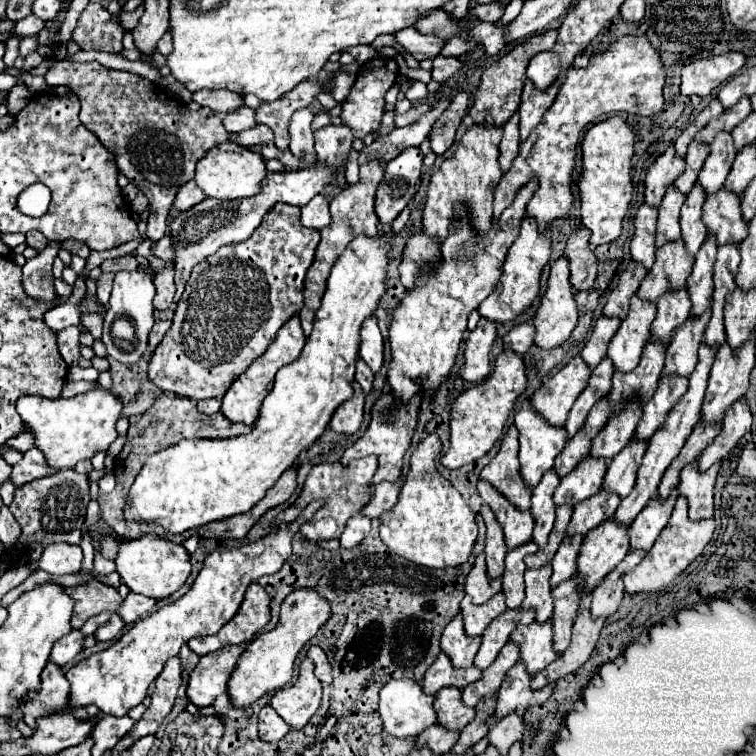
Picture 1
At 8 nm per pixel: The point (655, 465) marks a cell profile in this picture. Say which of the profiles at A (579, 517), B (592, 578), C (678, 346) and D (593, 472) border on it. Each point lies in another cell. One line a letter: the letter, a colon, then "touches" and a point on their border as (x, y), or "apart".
A: touches (617, 507)
B: touches (619, 522)
C: touches (697, 359)
D: apart

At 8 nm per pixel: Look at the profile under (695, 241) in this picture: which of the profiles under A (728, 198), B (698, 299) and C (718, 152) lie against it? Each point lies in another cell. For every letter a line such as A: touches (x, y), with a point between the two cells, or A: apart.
A: touches (702, 215)
B: touches (701, 245)
C: touches (702, 186)

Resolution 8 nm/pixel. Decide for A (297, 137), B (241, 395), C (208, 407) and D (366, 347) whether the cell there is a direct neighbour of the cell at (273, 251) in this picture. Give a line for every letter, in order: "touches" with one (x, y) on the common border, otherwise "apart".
A: apart
B: touches (258, 356)
C: touches (210, 398)
D: apart

